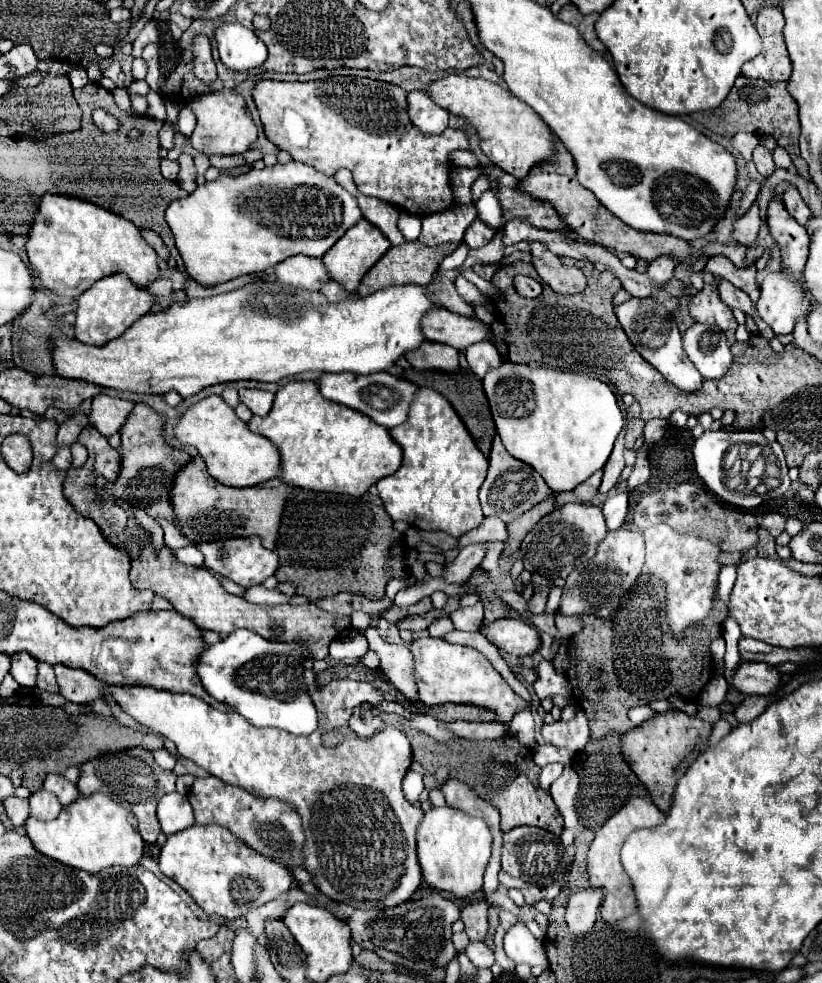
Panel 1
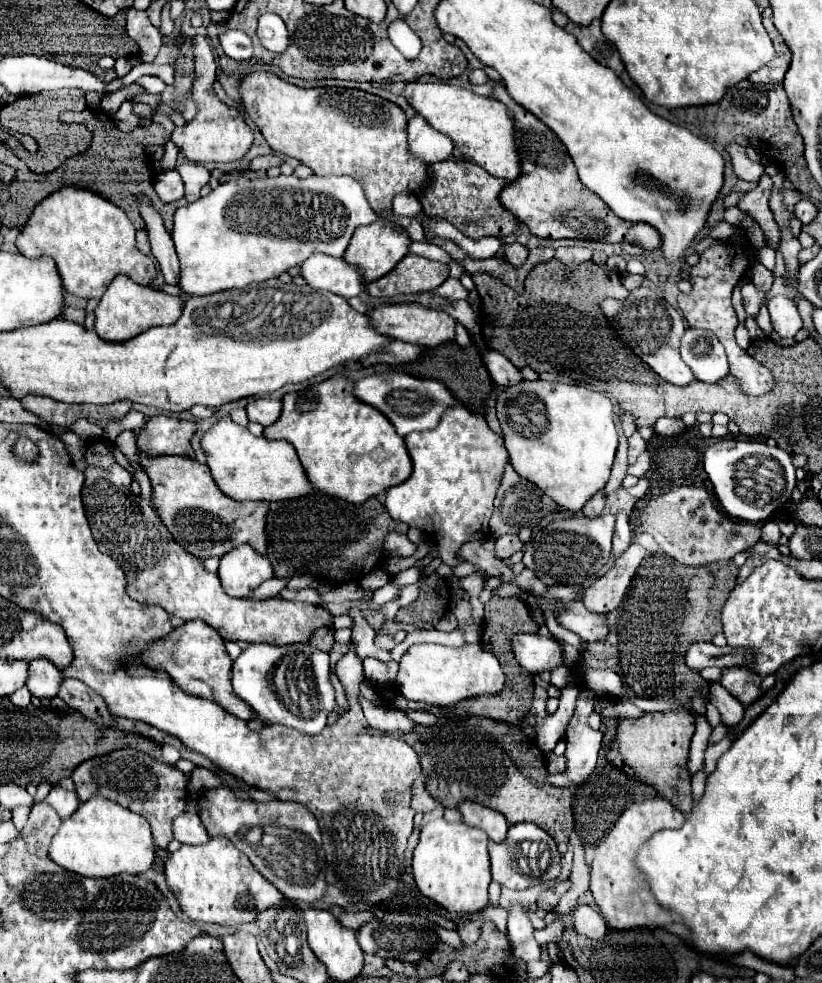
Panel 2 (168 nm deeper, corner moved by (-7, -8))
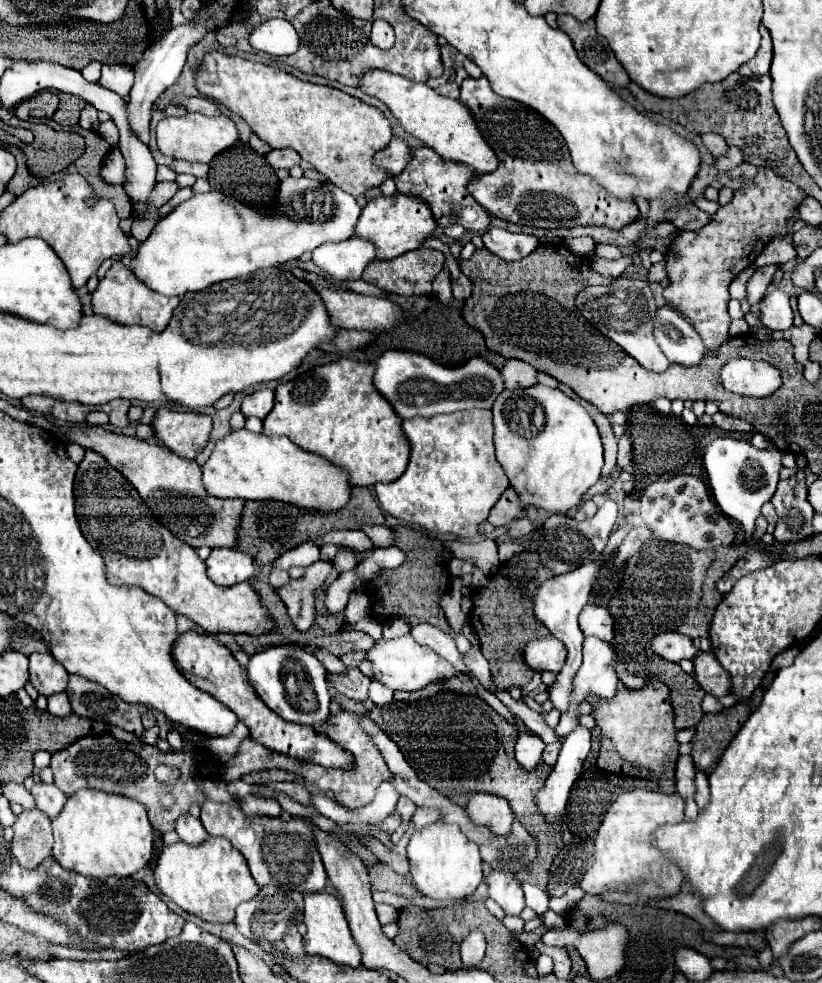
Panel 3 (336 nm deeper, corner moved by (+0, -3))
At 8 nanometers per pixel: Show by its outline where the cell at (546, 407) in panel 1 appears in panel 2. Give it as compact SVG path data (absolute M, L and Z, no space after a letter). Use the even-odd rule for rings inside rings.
M519 381L507 389L503 389L497 397L497 419L501 423L501 429L503 429L503 439L505 439L505 447L507 447L507 453L509 453L509 461L511 465L515 467L515 471L533 481L539 489L543 489L553 501L559 501L559 505L567 511L581 511L581 507L585 505L587 499L591 499L597 491L601 491L609 479L609 473L611 473L611 465L613 465L613 459L615 459L615 451L617 451L617 445L619 445L619 435L617 435L617 429L619 429L619 417L615 413L615 405L613 401L605 395L605 393L599 393L599 391L591 391L583 385L567 385L567 383L551 383L551 381Z

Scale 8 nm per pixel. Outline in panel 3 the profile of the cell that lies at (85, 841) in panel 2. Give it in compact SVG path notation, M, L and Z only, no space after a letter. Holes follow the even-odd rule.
M78 790L72 794L62 812L52 820L54 848L52 856L70 870L88 878L132 876L152 858L154 830L150 826L144 804L138 800L106 794L102 790Z

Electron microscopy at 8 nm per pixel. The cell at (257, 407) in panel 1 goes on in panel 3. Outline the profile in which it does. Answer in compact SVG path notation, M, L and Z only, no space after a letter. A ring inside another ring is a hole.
M260 388L242 400L244 416L256 416L260 420L264 420L270 414L272 406L274 406L274 390L272 388Z

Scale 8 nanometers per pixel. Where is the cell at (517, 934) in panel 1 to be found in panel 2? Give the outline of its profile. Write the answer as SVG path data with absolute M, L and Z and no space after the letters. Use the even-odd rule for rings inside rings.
M513 903L513 909L509 913L509 925L507 925L507 937L511 941L511 945L519 945L523 941L533 939L533 925L527 917L525 907L521 907L519 903Z

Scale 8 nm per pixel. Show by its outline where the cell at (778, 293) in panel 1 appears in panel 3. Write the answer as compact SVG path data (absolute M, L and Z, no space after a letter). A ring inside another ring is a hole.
M780 288L770 290L760 300L760 322L770 330L788 330L792 326L792 308L790 296Z

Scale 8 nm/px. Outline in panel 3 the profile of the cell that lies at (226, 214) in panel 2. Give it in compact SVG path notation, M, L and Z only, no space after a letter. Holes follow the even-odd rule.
M310 178L282 180L270 212L254 210L222 192L198 194L158 220L152 234L138 244L132 272L164 296L200 292L216 282L300 258L324 242L348 240L354 236L360 212L354 196L330 182Z

